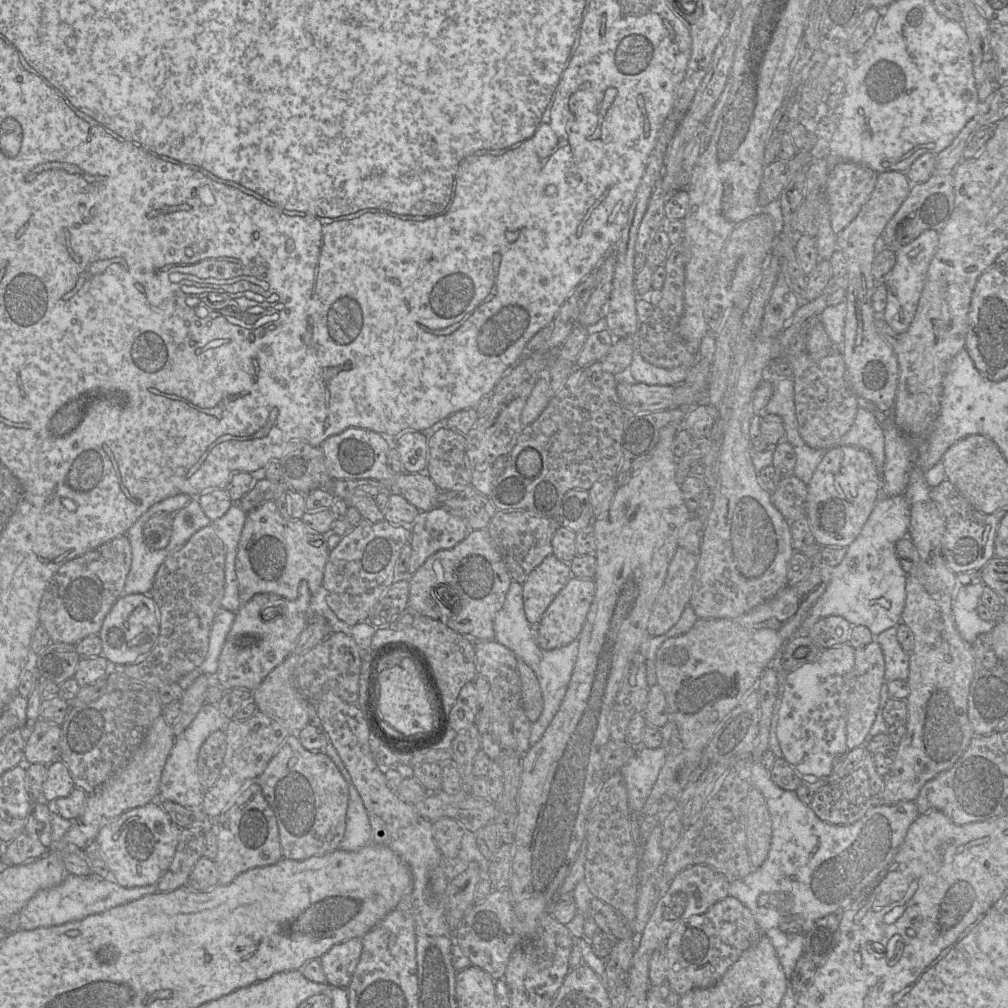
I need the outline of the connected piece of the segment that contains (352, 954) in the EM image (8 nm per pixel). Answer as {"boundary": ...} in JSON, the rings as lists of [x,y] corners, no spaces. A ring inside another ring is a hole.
{"boundary":[[[352,938],[333,946],[320,959],[326,982],[335,987],[347,988],[359,964],[362,951],[362,938]]]}

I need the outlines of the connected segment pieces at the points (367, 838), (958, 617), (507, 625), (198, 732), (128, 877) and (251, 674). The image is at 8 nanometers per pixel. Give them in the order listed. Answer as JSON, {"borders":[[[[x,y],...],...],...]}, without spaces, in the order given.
{"borders":[[[[328,738],[323,752],[335,763],[344,777],[349,791],[346,828],[338,849],[356,851],[372,842],[372,828],[368,813],[347,768]]],[[[978,572],[956,574],[958,586],[952,600],[954,622],[961,638],[973,644],[983,633],[991,633],[996,621],[982,620],[978,615],[978,604],[985,585]]],[[[516,581],[511,582],[504,605],[494,618],[493,627],[495,640],[512,650],[518,659],[523,660],[531,667],[540,684],[543,709],[539,718],[532,723],[529,738],[532,746],[541,739],[565,696],[578,656],[579,642],[578,639],[575,639],[569,644],[556,649],[541,649],[532,634],[530,623],[525,615],[522,584]]],[[[207,702],[203,704],[192,723],[176,737],[174,747],[162,772],[158,799],[175,802],[191,810],[202,809],[205,791],[200,784],[197,771],[200,750],[213,732],[226,728],[228,721],[221,714],[217,705]]],[[[158,801],[133,808],[119,817],[109,820],[99,830],[95,839],[110,871],[110,877],[125,888],[156,885],[168,871],[179,844],[182,829],[162,809]]],[[[304,580],[299,584],[295,600],[261,593],[242,604],[226,636],[214,681],[225,691],[238,687],[254,691],[259,687],[265,677],[292,654],[300,634],[311,620],[311,599],[308,583]]]]}

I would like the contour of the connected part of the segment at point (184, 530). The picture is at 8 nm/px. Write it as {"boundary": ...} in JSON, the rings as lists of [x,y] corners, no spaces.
{"boundary":[[[192,500],[181,510],[172,514],[172,533],[166,547],[167,555],[181,548],[194,533],[211,524],[197,500]]]}

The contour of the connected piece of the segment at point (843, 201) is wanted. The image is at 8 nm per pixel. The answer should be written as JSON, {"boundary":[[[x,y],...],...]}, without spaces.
{"boundary":[[[851,161],[836,164],[829,172],[826,195],[833,232],[838,235],[869,200],[876,181],[875,171]]]}

